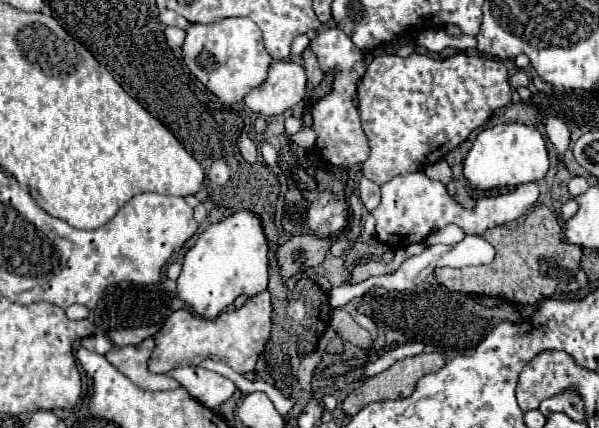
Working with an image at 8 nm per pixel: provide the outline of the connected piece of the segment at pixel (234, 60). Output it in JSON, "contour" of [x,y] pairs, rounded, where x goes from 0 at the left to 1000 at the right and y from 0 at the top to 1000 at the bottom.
{"contour":[[[369,42],[362,51],[352,51],[352,56],[316,56],[312,61],[312,89],[302,107],[302,126],[306,126],[306,140],[312,150],[312,159],[319,164],[319,173],[326,173],[326,182],[332,192],[339,192],[372,243],[402,243],[406,229],[426,210],[426,206],[436,206],[446,187],[446,173],[449,173],[449,154],[456,150],[456,136],[449,131],[449,121],[442,117],[442,103],[439,103],[439,84],[436,84],[436,70],[432,61],[419,47],[419,42]]]}

